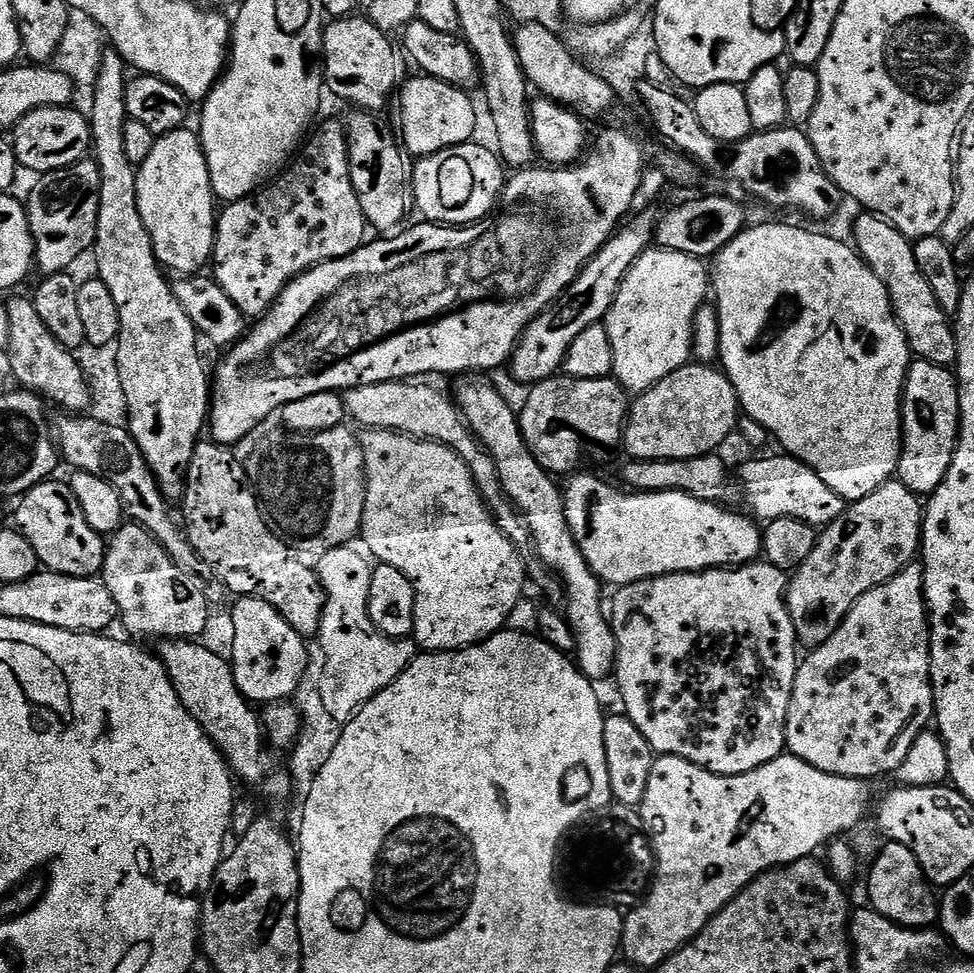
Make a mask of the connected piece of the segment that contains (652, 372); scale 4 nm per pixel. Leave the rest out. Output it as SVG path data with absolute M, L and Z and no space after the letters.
M655 246L636 259L624 275L606 317L614 354L612 376L629 394L650 390L692 356L695 315L710 296L710 268L701 257Z

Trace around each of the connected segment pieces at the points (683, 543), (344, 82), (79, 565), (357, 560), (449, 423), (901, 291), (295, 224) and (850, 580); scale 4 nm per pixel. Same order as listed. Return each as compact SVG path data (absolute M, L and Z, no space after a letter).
M573 475L567 481L569 484L563 485L566 522L590 570L605 585L623 586L655 576L668 576L671 572L727 570L753 563L761 555L762 532L757 521L732 512L736 510L681 492L636 492L628 494L632 496L620 496L618 489L603 484L598 477L584 475Z
M357 14L342 20L332 20L324 29L324 54L322 57L327 91L331 95L333 92L340 100L349 100L350 103L356 104L352 106L357 109L377 114L383 113L382 110L387 106L388 99L391 96L393 99L394 93L406 79L406 73L404 73L405 61L402 59L398 48L398 53L396 53L395 46L388 40L391 40L389 33L384 32L378 26L374 26L371 20L363 15Z
M49 478L42 484L35 484L24 493L16 508L15 527L28 539L38 554L41 565L49 572L61 572L67 576L95 577L104 567L106 540L95 532L74 498L71 483L64 484L57 478Z
M344 545L321 553L316 567L325 594L318 637L326 655L321 694L326 711L340 725L347 724L362 705L376 697L390 682L396 681L418 654L413 639L390 639L370 621L368 610L373 565L355 548Z
M387 380L381 384L371 384L361 388L349 388L346 392L346 412L361 424L361 429L380 428L384 432L403 432L405 436L414 436L418 440L433 440L436 444L446 446L466 462L470 474L476 483L488 506L489 512L495 518L496 524L512 539L517 548L524 550L529 547L530 533L528 523L516 507L509 502L507 494L502 490L502 482L498 478L498 466L494 458L486 451L468 428L464 415L456 402L448 395L443 396L436 388L431 388L428 382L409 382L407 380Z
M875 214L860 215L864 216L856 220L854 247L868 265L868 269L876 275L878 282L886 286L892 312L906 334L906 342L913 357L934 362L934 366L951 369L958 358L956 329L949 313L944 312L942 306L938 306L938 298L934 298L930 282L926 282L918 261L914 259L913 241L903 236L889 220L883 220Z
M336 120L326 121L317 130L308 153L302 156L283 175L273 179L259 192L231 201L225 207L228 209L219 213L216 222L214 279L222 286L222 290L226 290L226 294L230 294L234 306L238 306L245 317L263 317L282 295L284 288L297 276L309 272L311 268L317 268L319 264L325 264L327 260L349 256L363 248L366 243L366 221L362 214L362 202L358 202L358 194L350 176L345 125L341 121L340 124Z
M893 478L874 490L874 494L849 503L838 519L817 535L814 554L802 562L802 566L788 581L790 618L794 622L797 641L803 647L805 644L805 649L811 650L826 642L826 638L838 630L862 594L874 590L874 586L882 586L882 582L894 578L906 565L917 559L922 548L924 509L921 497L900 483L899 479Z

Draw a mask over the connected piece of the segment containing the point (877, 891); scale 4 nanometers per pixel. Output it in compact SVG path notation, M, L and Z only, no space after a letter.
M889 841L885 845L880 854L878 852L875 855L875 862L868 876L869 905L904 928L929 927L931 921L933 923L939 919L939 903L930 892L932 890L921 870L921 864L901 843Z

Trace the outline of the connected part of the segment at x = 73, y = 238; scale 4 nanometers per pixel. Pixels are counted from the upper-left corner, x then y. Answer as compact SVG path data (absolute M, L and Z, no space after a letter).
M85 158L69 168L45 172L39 180L40 185L33 190L32 197L26 200L26 207L32 241L36 243L34 260L47 277L54 276L57 272L68 272L71 264L83 252L93 251L102 178L95 159Z

